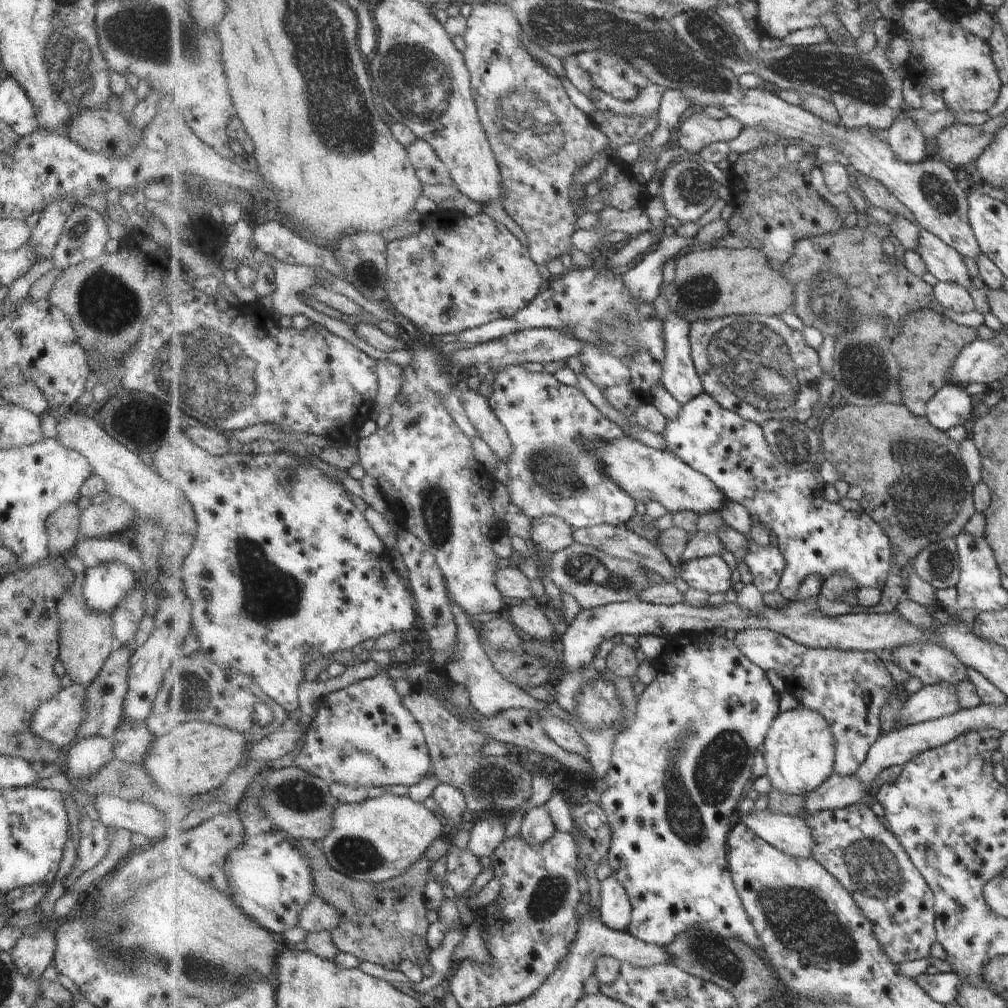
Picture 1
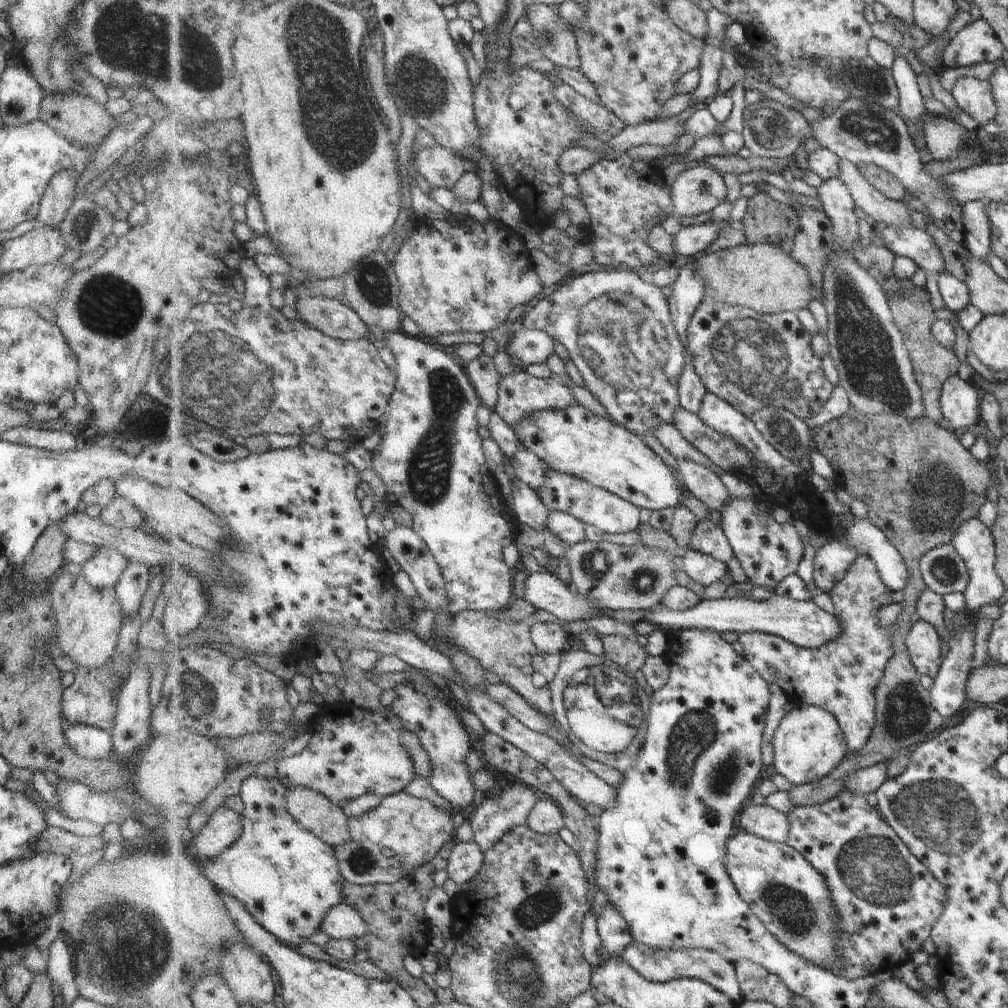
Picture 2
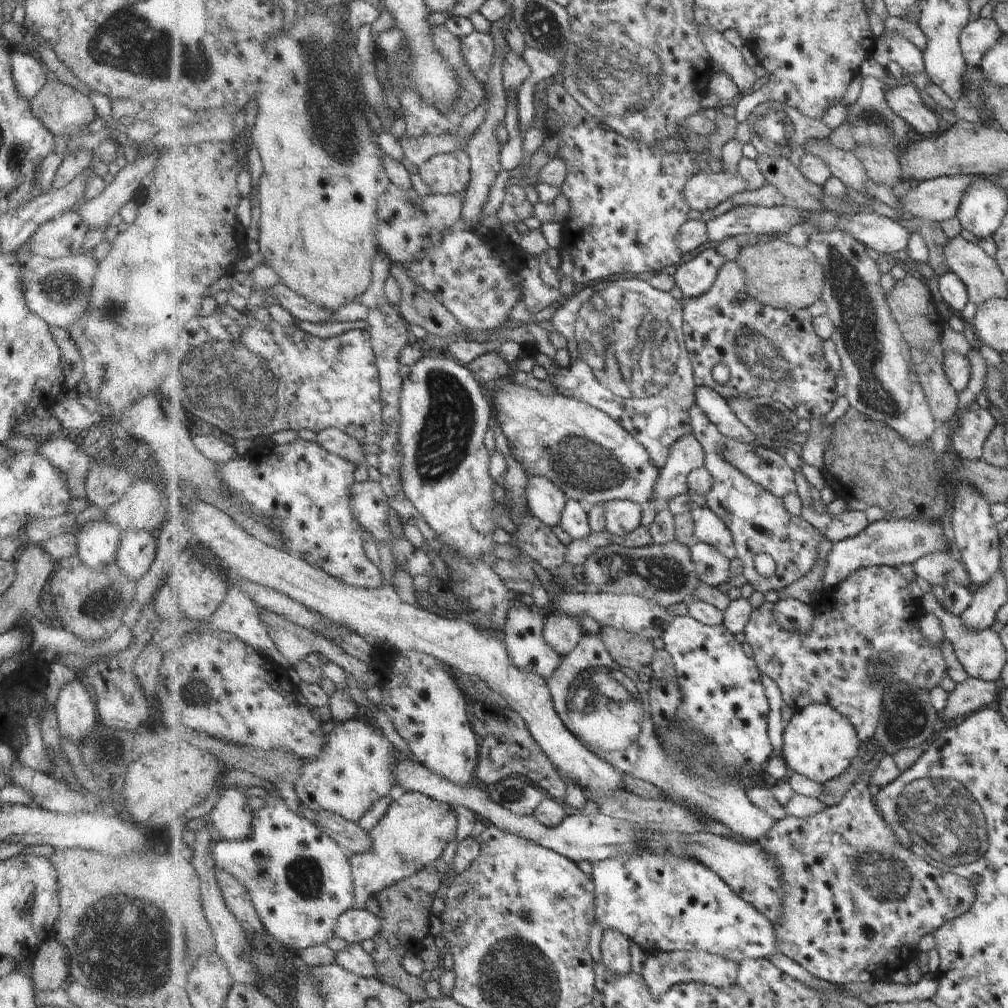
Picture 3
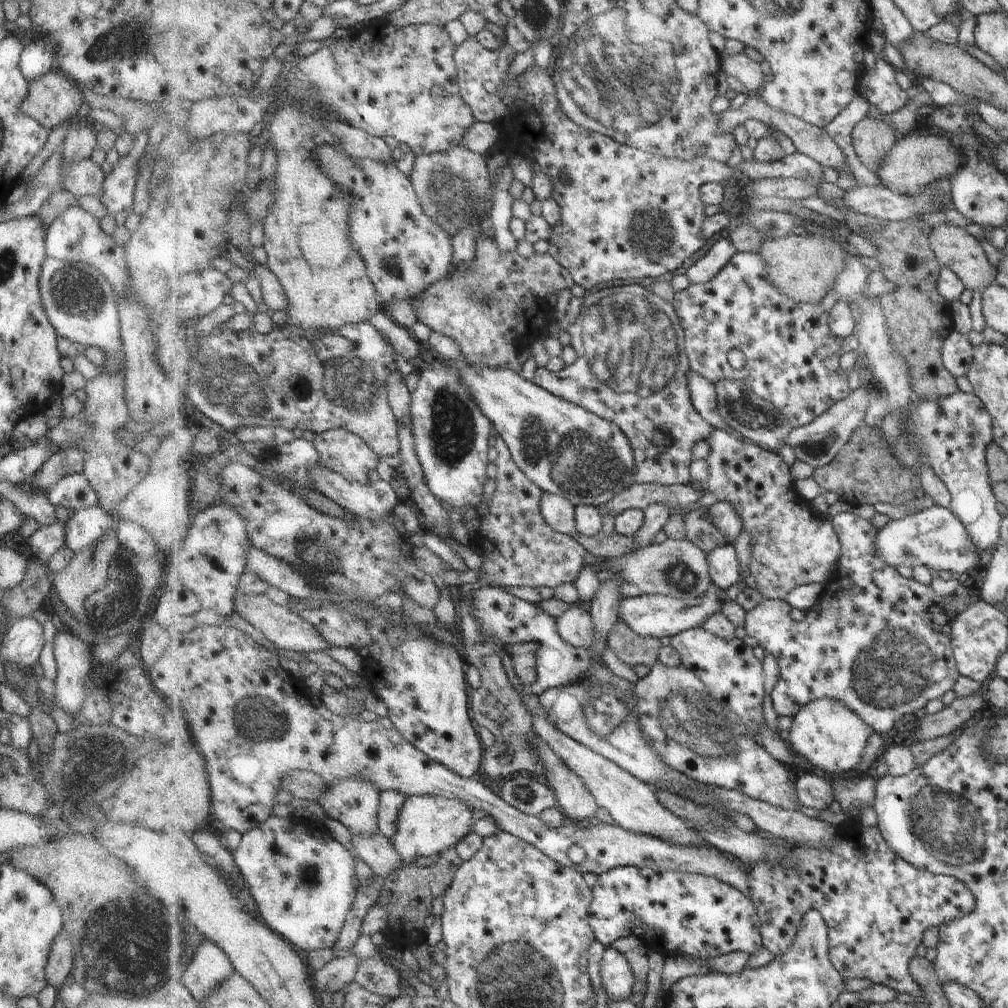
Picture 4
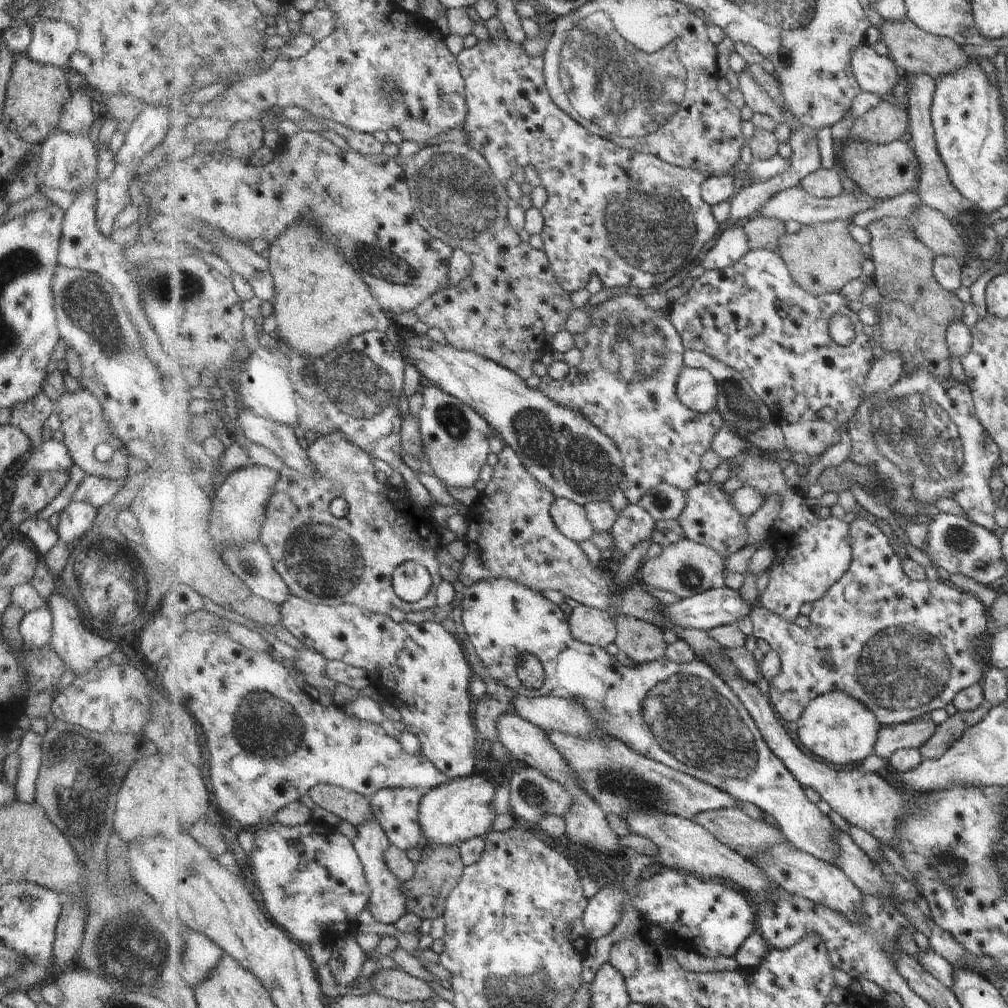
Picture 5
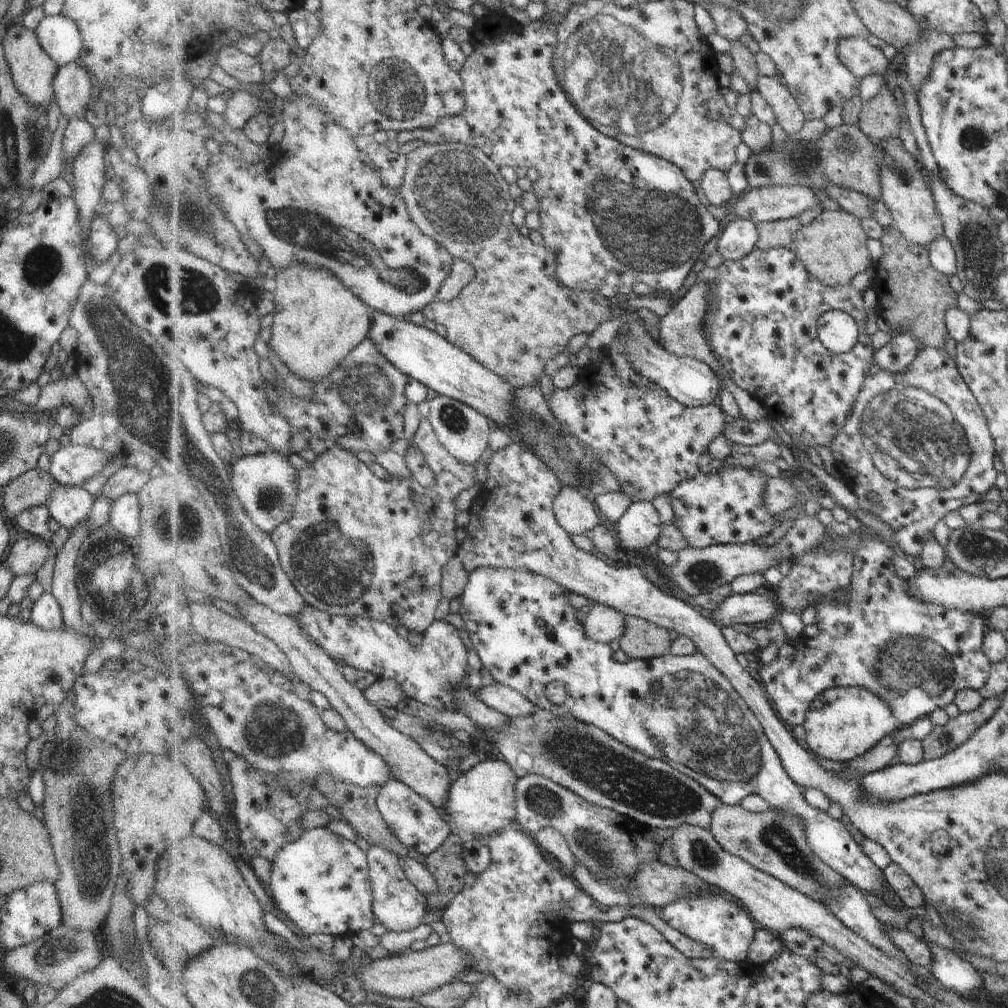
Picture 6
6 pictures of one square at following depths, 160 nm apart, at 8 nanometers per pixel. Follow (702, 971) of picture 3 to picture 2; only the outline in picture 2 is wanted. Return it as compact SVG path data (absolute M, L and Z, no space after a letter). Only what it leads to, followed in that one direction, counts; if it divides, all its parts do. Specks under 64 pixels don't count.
M633 940L625 948L622 958L649 981L663 983L681 978L697 978L711 984L726 996L731 997L735 1002L739 1002L740 1005L744 1002L735 964L726 960L717 952L691 948L660 950L659 948L649 947L641 942L637 942L637 940Z

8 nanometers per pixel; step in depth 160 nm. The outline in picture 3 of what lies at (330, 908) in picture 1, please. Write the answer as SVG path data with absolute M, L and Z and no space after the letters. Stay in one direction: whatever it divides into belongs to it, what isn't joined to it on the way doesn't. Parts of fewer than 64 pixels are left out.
M351 908L337 920L336 937L349 944L361 943L363 940L375 939L382 931L382 923L367 909Z

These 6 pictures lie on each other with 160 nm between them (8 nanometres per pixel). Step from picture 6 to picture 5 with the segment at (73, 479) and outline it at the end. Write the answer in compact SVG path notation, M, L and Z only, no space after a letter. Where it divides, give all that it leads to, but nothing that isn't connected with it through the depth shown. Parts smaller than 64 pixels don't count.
M51 439L33 451L23 462L22 470L26 472L67 471L73 463L67 447L61 441Z

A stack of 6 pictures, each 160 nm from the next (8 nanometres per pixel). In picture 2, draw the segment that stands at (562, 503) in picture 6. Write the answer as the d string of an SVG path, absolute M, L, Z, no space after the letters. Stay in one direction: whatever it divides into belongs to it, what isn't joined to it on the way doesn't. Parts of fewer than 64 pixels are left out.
M524 447L519 448L519 452L515 454L513 460L509 460L508 466L516 478L523 480L527 486L531 486L535 492L539 492L539 488L545 486L545 470L543 470L543 462L533 455Z

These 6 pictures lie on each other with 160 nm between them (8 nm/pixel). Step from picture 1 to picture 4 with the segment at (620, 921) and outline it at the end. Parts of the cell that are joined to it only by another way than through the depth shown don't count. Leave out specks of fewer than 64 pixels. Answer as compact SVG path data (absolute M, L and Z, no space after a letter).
M608 947L600 964L602 988L608 998L611 1001L629 1001L633 996L635 978L627 958L615 948Z

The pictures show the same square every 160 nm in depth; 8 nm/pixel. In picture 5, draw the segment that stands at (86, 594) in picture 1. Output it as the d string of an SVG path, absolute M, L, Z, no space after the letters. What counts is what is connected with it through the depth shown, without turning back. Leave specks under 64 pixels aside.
M71 500L58 514L58 539L66 544L81 538L92 525L97 511L97 508L88 502Z

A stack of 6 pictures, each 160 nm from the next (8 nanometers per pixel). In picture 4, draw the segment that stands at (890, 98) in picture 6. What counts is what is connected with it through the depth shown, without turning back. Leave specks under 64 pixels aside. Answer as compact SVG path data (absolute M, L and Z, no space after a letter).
M865 117L852 132L856 153L875 174L882 158L893 150L898 141L894 130L887 121Z

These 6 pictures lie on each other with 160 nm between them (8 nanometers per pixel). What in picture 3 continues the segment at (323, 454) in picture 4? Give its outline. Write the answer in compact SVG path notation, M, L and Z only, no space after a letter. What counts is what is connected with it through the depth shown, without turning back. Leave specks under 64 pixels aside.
M329 428L317 434L316 441L322 445L328 452L341 456L345 460L349 460L355 466L361 466L366 463L365 452L360 442L355 438L351 438L335 428Z

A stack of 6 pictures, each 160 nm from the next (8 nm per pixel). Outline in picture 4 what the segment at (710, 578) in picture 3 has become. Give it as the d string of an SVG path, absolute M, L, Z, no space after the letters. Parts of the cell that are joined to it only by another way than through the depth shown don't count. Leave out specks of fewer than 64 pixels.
M732 545L717 547L708 553L709 568L712 579L717 586L727 590L739 584L739 558Z

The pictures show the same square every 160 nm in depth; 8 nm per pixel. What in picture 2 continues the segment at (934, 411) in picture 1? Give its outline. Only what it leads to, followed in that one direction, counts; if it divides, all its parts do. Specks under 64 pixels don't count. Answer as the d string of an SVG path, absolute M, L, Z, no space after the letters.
M959 374L945 382L941 394L943 418L949 422L953 432L974 429L979 423L979 401L976 387L961 381Z

